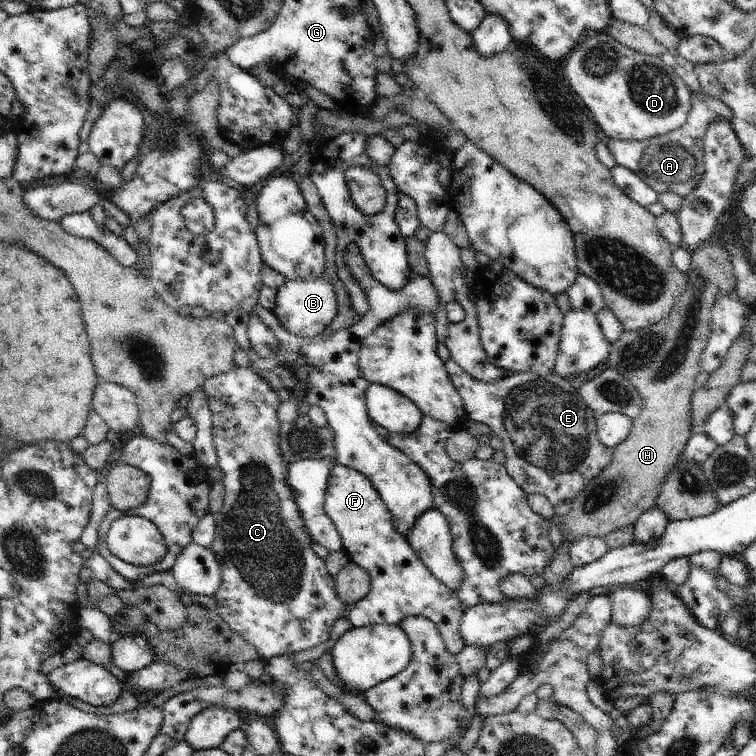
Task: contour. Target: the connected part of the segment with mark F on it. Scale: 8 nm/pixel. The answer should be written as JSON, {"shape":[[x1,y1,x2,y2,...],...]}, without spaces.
{"shape":[[335,463,328,477,325,511,340,533,342,549,348,553,350,560,364,568,371,578,371,589,367,595,346,612,346,617,351,620,353,626,360,628,371,624,398,625,406,617,424,617,432,621,440,631,445,642,445,649,457,655,465,647,464,639,460,634,460,623,468,608,460,602,453,590,450,590,428,570,428,567,412,550,408,540,396,530,390,511,382,502,372,482,361,472]]}

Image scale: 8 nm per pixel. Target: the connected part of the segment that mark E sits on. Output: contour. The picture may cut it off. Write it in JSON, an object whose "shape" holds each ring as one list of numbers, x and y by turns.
{"shape":[[451,358,445,362,445,369,463,398,463,403,470,419,482,422,503,440,506,456,504,466,514,480,514,474,527,474,528,492,544,494,554,507,555,514,563,517,571,508,580,491,594,480,612,460,615,450,604,446,596,432,596,418,580,393,573,377,558,377,550,374,541,377,538,373,509,373,498,381,485,383,470,376]]}

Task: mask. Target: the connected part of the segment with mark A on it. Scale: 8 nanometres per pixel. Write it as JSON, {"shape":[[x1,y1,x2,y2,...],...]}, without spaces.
{"shape":[[694,95,692,110,687,121,674,132,660,135,645,141,610,139,608,148,614,155,617,165,625,166,638,175,638,178,653,188,658,194,672,191,684,198,699,182,705,171,703,161,703,140,708,128,716,117,724,117,731,122,733,112,720,100,708,95]]}

